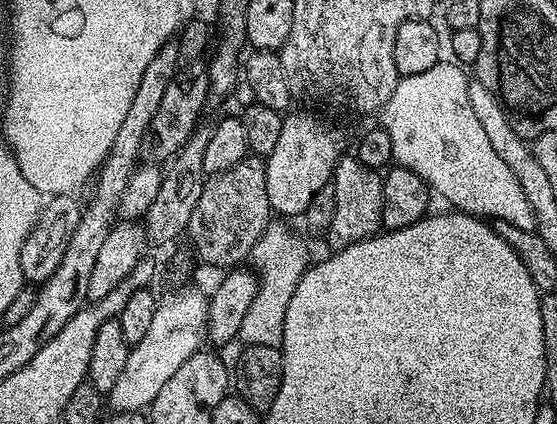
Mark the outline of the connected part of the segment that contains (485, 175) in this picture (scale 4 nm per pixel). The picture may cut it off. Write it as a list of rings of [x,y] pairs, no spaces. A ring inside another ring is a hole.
[[[440,60],[426,72],[402,75],[397,88],[393,88],[393,94],[383,105],[381,126],[389,132],[389,140],[393,140],[394,161],[417,172],[417,176],[421,176],[421,180],[425,180],[428,187],[438,197],[440,194],[451,205],[448,207],[456,211],[473,214],[484,220],[490,219],[490,214],[499,214],[495,216],[510,216],[520,223],[530,223],[532,217],[529,200],[525,200],[525,192],[517,182],[517,176],[513,176],[505,160],[501,160],[501,156],[493,152],[493,144],[489,144],[489,136],[485,136],[485,131],[482,130],[481,123],[477,121],[477,115],[469,104],[469,78],[468,75],[463,75],[464,67],[454,61],[448,61]]]

